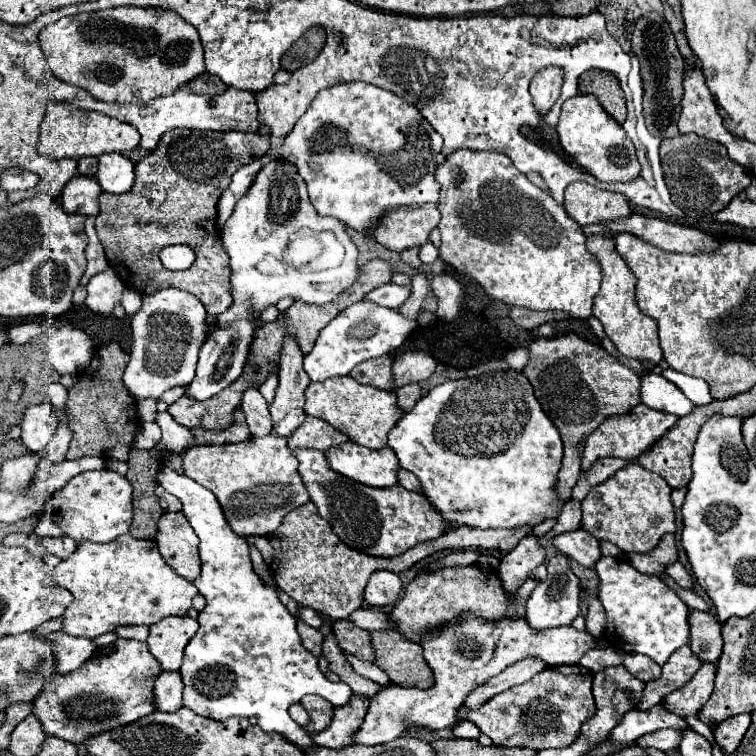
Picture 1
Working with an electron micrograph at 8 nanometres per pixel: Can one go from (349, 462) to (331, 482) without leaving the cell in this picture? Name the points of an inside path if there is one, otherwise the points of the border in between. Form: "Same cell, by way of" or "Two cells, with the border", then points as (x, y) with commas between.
Two cells, with the border (324, 453), (332, 470), (354, 482), (373, 486), (374, 488), (389, 488), (399, 485)

